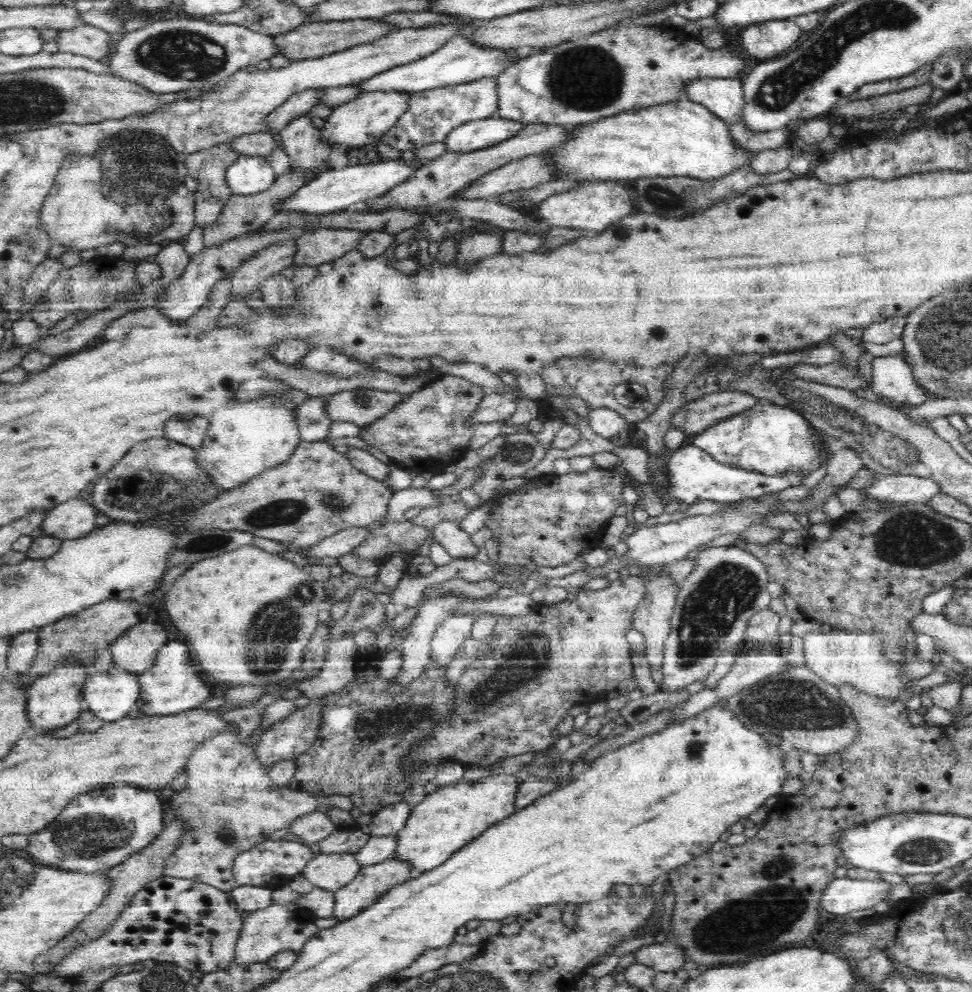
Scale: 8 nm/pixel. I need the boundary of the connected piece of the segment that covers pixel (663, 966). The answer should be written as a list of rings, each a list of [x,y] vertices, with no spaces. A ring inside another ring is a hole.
[[[668,938],[662,944],[653,944],[640,948],[636,953],[636,962],[645,964],[658,972],[670,972],[681,969],[686,963],[686,956],[678,944]]]

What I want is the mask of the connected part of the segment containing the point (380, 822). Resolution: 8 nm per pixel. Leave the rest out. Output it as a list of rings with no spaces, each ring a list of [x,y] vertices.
[[[398,802],[398,805],[391,805],[381,809],[373,815],[370,824],[370,837],[386,837],[398,835],[406,825],[412,812],[412,807],[406,802]]]

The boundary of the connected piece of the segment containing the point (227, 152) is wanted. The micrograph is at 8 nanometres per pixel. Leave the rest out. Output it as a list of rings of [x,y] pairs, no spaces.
[[[223,143],[196,153],[185,155],[185,167],[188,174],[196,179],[197,189],[195,195],[195,226],[205,229],[218,220],[222,214],[224,205],[232,196],[230,187],[226,182],[226,171],[228,167],[238,160],[239,154],[233,151],[229,143]]]

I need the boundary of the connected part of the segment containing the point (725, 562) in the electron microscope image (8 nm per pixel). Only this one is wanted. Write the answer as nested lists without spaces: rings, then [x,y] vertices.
[[[736,545],[710,547],[694,554],[693,569],[680,584],[677,601],[671,619],[670,634],[664,644],[662,663],[663,681],[659,688],[669,693],[682,691],[684,686],[704,679],[717,665],[723,652],[736,651],[746,642],[745,630],[751,616],[760,610],[769,609],[770,593],[768,583],[771,581],[766,565],[762,564],[750,552]]]

